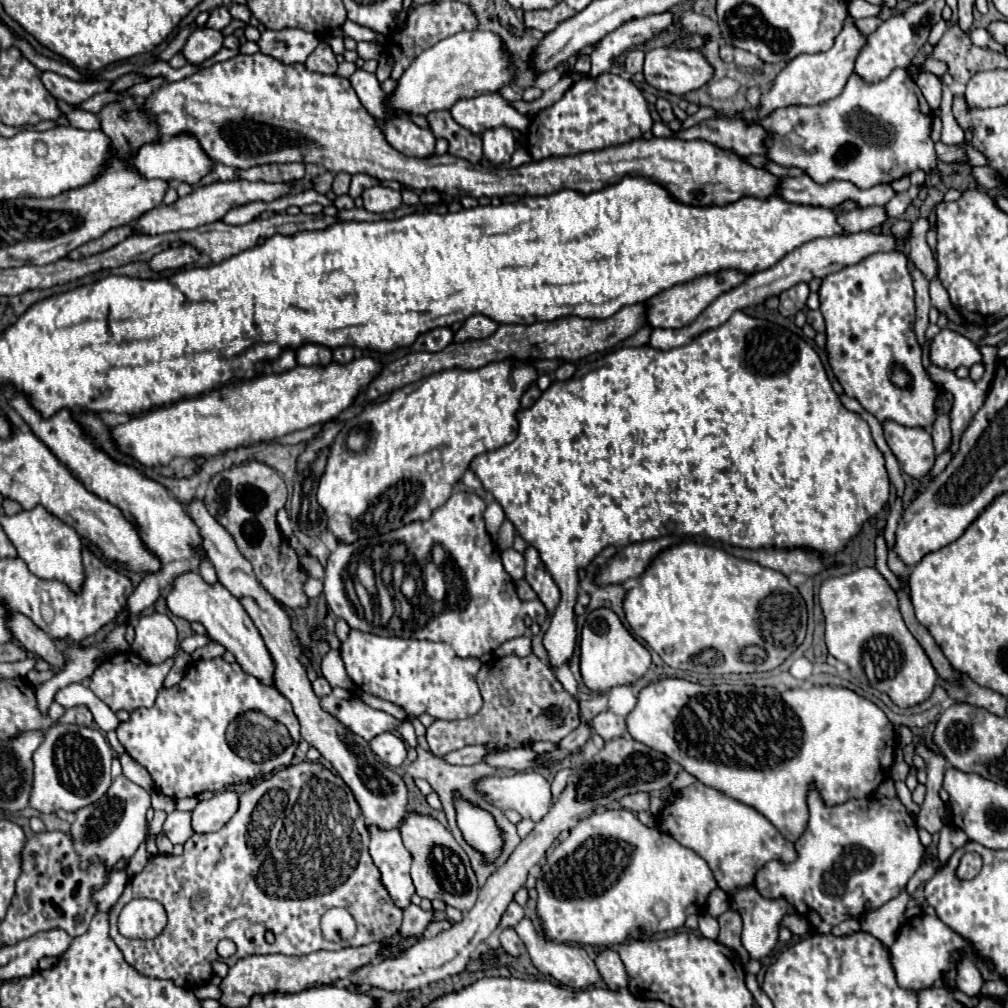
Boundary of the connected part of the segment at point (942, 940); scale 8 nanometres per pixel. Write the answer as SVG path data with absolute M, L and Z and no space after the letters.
M922 914L908 918L890 948L890 962L896 974L896 982L900 984L900 988L908 988L914 992L930 988L934 980L938 980L948 972L954 950L972 950L972 946L936 916Z

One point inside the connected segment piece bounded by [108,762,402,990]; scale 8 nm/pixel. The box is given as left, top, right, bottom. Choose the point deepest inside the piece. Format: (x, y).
(298, 846)

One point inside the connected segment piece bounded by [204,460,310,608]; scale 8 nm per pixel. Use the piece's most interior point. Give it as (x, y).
(244, 500)

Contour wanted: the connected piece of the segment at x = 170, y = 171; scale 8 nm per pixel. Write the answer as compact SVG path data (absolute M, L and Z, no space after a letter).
M178 134L174 138L162 138L158 144L146 144L138 150L132 160L144 178L162 178L162 180L180 180L188 184L196 184L204 174L214 168L214 162L204 154L200 144L190 134Z

